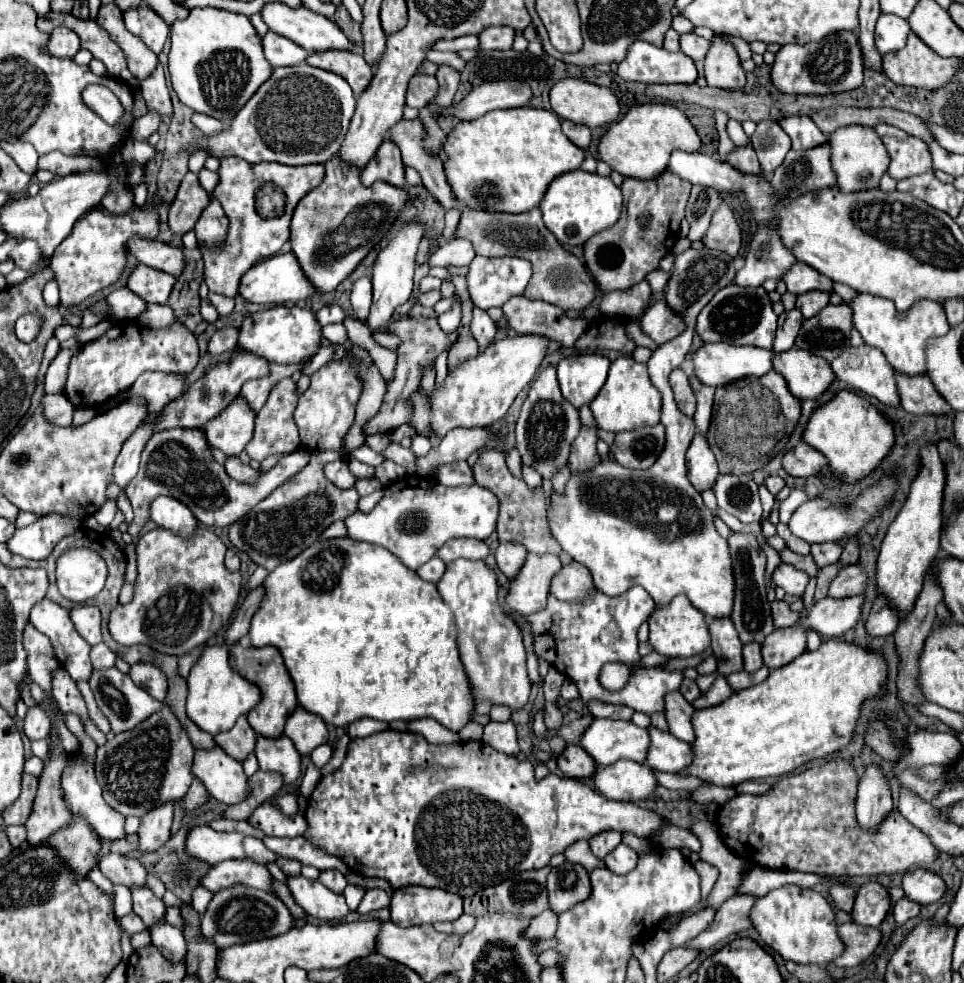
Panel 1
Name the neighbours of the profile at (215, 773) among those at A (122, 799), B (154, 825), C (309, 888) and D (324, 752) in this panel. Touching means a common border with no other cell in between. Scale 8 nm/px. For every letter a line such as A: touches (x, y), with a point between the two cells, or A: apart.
A: touches (191, 765)
B: apart
C: apart
D: apart

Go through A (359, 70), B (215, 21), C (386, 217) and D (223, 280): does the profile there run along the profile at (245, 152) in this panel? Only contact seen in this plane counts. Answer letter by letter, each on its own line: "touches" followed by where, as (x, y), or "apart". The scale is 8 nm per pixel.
A: touches (333, 73)
B: touches (251, 96)
C: touches (330, 157)
D: touches (270, 161)

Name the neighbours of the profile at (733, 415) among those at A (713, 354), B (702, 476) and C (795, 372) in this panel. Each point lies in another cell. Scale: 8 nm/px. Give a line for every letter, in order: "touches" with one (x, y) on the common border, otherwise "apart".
A: touches (744, 377)
B: touches (713, 455)
C: touches (786, 384)

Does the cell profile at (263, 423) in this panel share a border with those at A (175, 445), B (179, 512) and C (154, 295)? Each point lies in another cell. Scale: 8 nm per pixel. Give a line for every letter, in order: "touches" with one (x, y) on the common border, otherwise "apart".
A: touches (290, 453)
B: apart
C: apart

